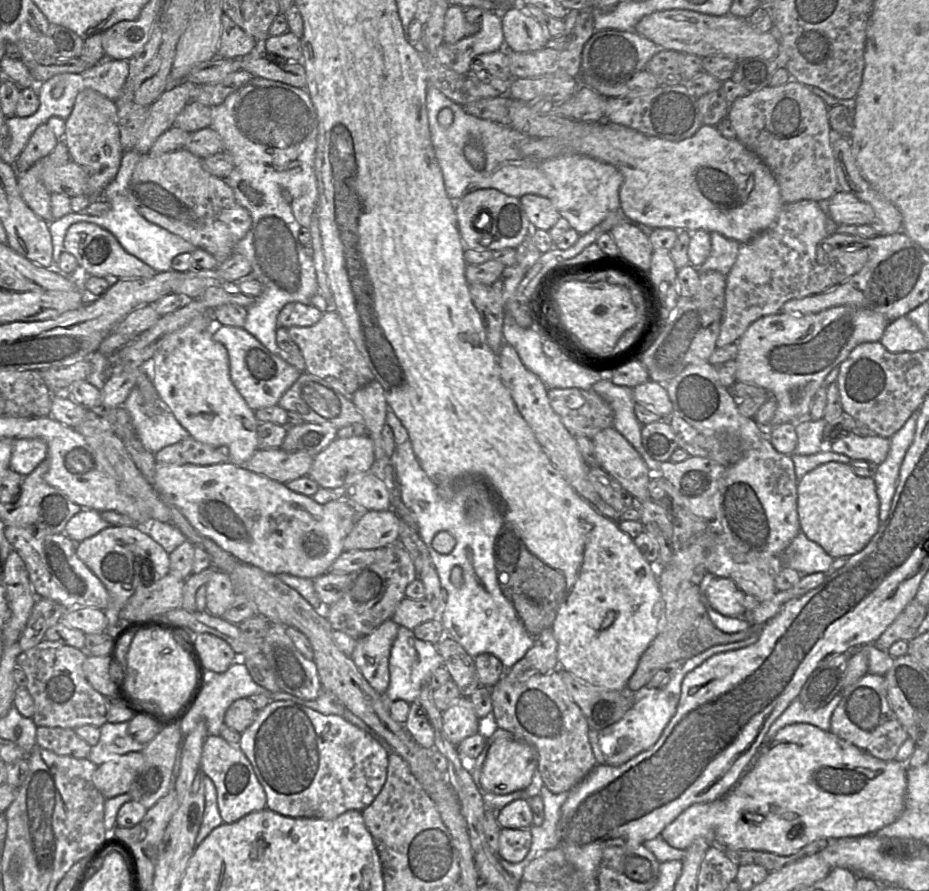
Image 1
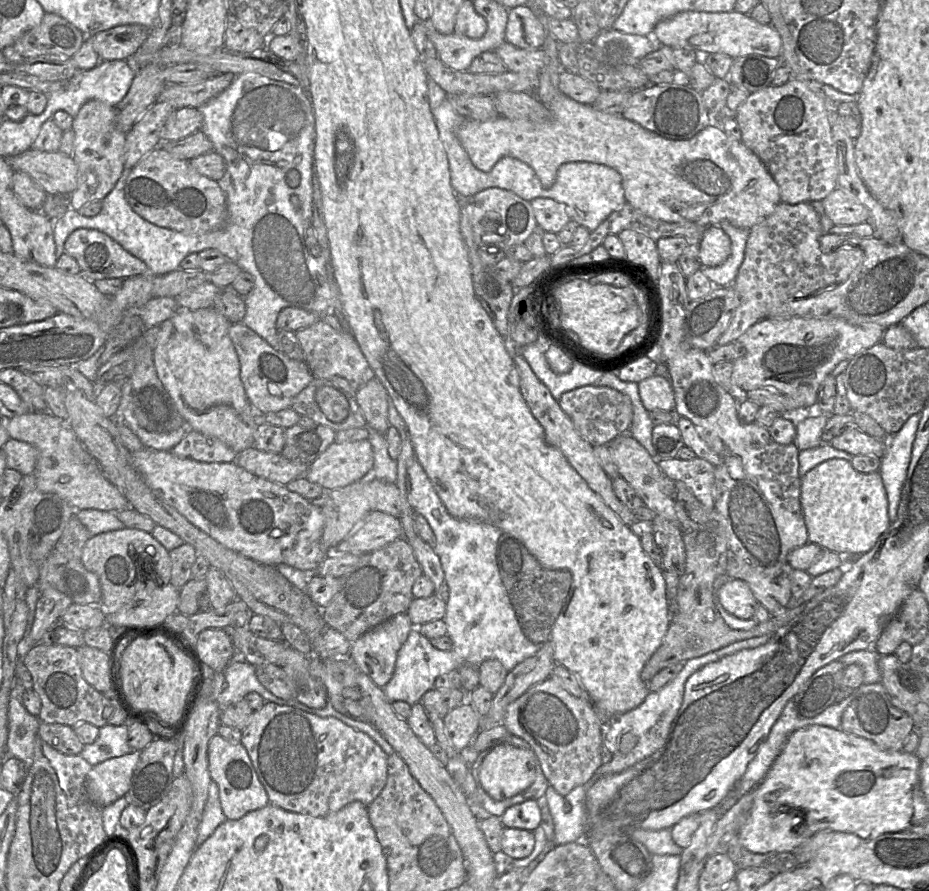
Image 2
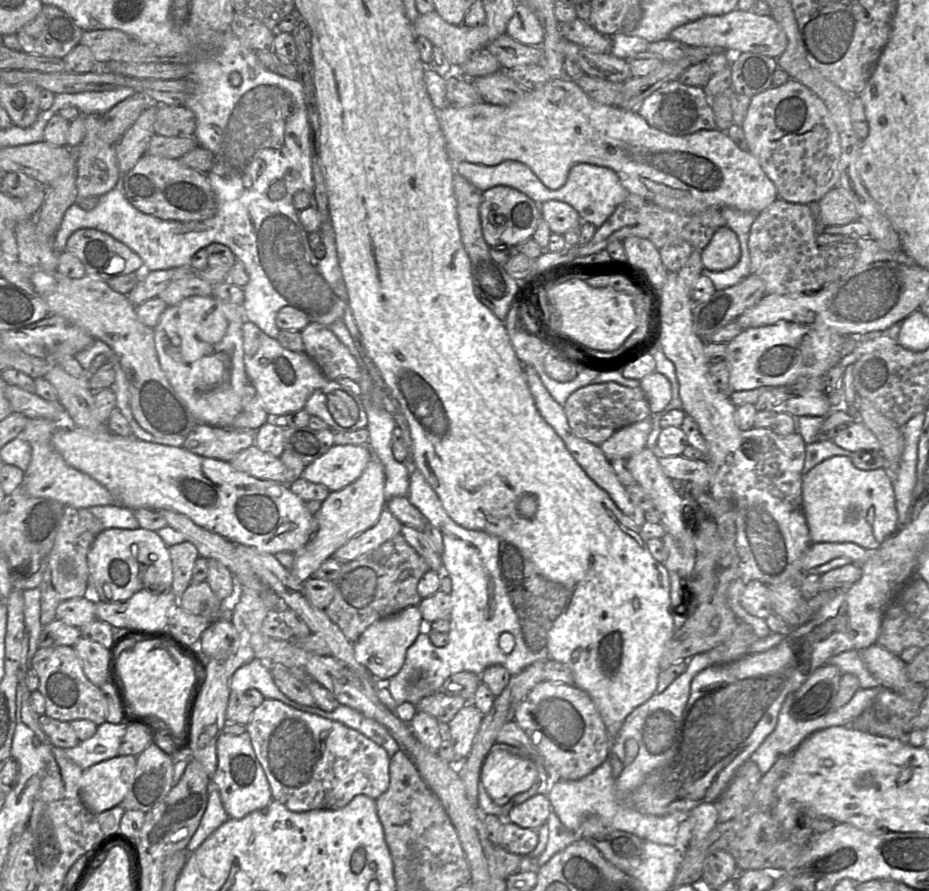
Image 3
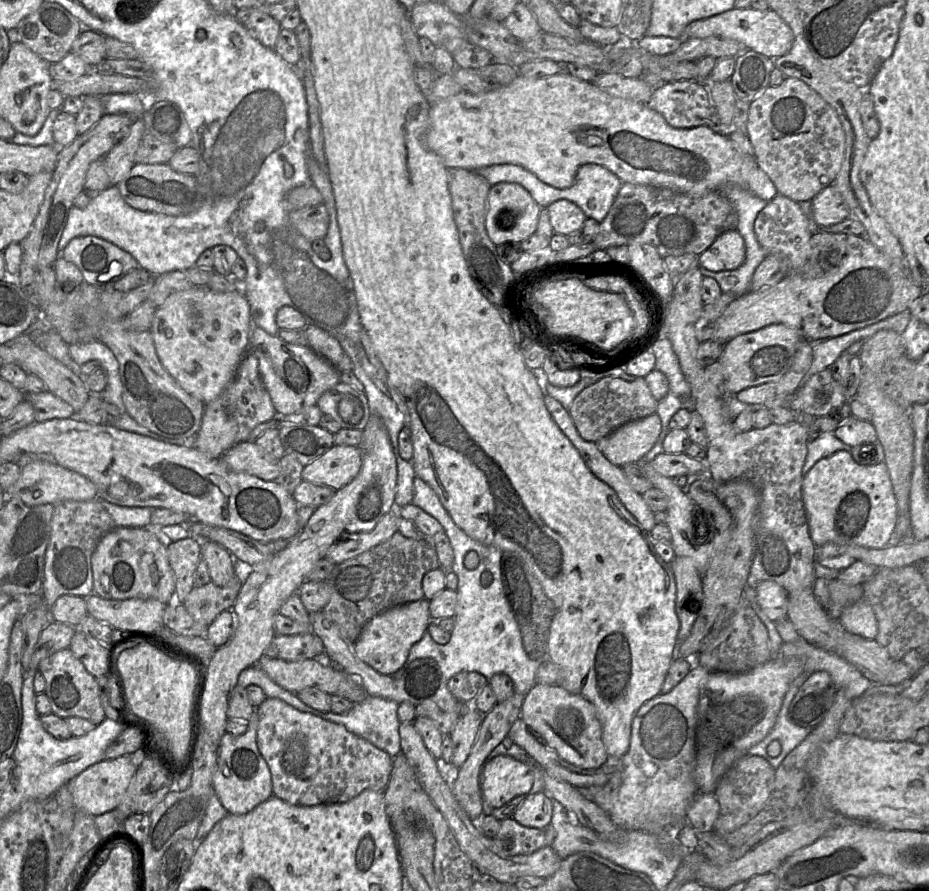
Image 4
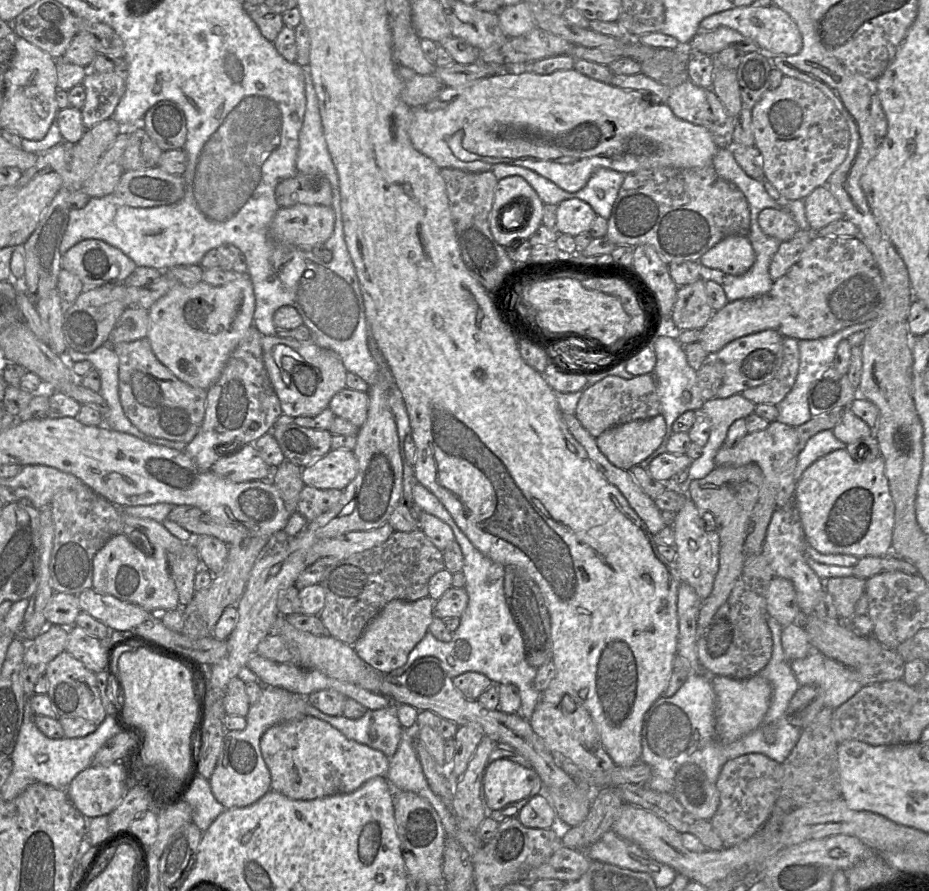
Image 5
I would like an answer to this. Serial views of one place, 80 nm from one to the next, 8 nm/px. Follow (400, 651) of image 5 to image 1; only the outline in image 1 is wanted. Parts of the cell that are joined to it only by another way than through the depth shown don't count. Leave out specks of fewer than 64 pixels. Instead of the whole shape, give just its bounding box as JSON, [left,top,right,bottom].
[351,619,399,694]

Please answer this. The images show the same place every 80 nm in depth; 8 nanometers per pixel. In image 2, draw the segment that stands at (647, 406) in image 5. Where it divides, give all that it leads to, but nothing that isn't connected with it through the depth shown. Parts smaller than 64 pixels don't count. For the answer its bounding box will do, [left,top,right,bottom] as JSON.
[558,385,633,445]

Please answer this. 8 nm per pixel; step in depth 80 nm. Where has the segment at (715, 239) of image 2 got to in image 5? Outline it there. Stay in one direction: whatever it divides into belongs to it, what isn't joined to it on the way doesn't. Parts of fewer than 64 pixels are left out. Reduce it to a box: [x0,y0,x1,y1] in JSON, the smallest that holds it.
[699,235,754,276]

